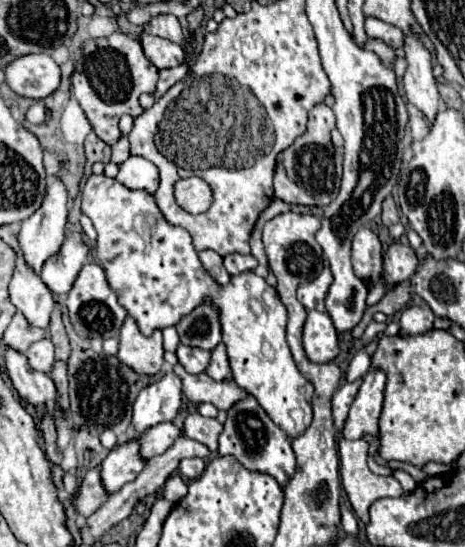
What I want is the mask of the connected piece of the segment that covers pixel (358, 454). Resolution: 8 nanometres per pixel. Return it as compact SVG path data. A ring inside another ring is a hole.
M340 439L338 443L338 455L340 455L340 479L342 479L342 487L348 495L348 501L352 505L352 509L356 511L356 515L368 523L368 509L376 499L382 497L402 497L404 491L400 487L400 483L394 477L378 477L374 475L368 465L366 465L366 457L368 457L368 443L358 439L358 441L348 441L348 439Z

